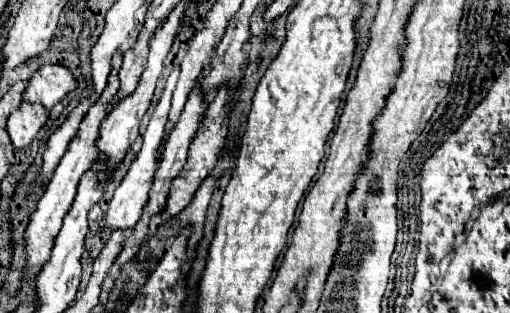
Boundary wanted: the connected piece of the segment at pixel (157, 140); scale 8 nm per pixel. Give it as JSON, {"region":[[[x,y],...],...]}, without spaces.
{"region":[[[175,66],[165,82],[165,88],[163,88],[163,94],[161,94],[161,100],[147,124],[147,130],[143,134],[143,146],[141,146],[141,152],[137,154],[137,158],[133,160],[127,176],[123,178],[123,182],[119,184],[119,188],[115,190],[111,202],[109,202],[109,210],[105,214],[105,218],[101,220],[101,226],[109,226],[111,230],[127,230],[127,228],[133,228],[137,224],[137,220],[141,218],[141,210],[145,208],[147,200],[149,200],[149,190],[153,186],[153,180],[155,180],[155,172],[157,172],[157,162],[161,160],[161,154],[163,154],[163,148],[165,148],[165,124],[167,124],[167,114],[169,114],[169,108],[171,108],[171,94],[175,90],[175,84],[177,84],[177,78],[179,78],[179,66]]]}

